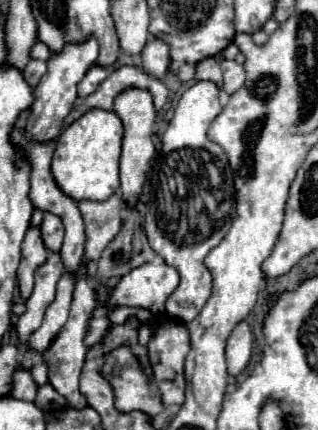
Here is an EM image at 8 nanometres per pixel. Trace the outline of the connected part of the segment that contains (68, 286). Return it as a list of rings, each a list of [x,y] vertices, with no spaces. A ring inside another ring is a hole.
[[[62,275],[58,281],[56,299],[48,307],[40,329],[30,337],[30,347],[36,349],[38,353],[42,353],[42,351],[46,351],[46,347],[50,347],[50,343],[54,341],[58,331],[66,323],[68,307],[72,301],[72,291],[74,291],[74,279],[70,275]]]

